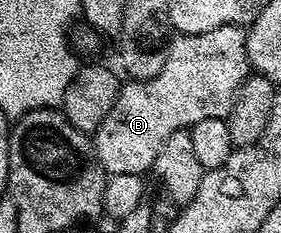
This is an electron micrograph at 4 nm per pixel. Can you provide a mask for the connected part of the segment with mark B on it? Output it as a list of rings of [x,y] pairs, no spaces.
[[[223,26],[201,34],[176,34],[168,42],[166,64],[158,76],[147,82],[128,80],[121,85],[114,108],[106,112],[106,120],[91,135],[92,148],[105,175],[147,175],[155,167],[158,152],[166,144],[166,136],[191,128],[198,120],[227,119],[234,96],[250,73],[247,58],[247,36],[244,26]]]

